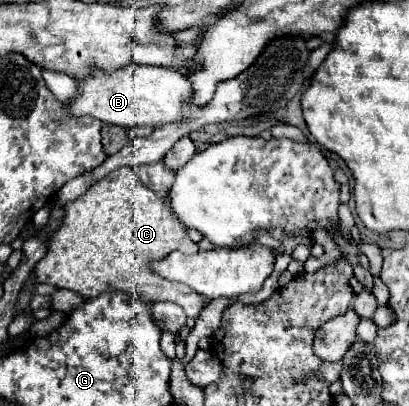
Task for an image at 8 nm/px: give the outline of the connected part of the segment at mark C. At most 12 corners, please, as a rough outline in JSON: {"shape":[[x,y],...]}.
{"shape":[[123,166],[67,202],[33,270],[83,298],[205,298],[149,270],[195,254],[169,204]]}

